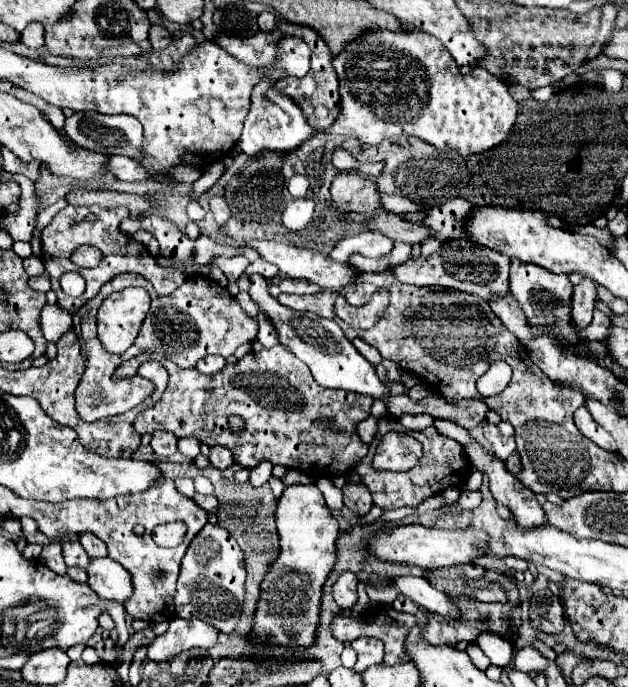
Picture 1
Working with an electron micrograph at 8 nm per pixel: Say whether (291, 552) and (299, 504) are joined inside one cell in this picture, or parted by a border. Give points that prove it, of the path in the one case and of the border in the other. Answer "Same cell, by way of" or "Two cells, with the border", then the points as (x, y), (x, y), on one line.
Same cell, by way of (298, 529)

